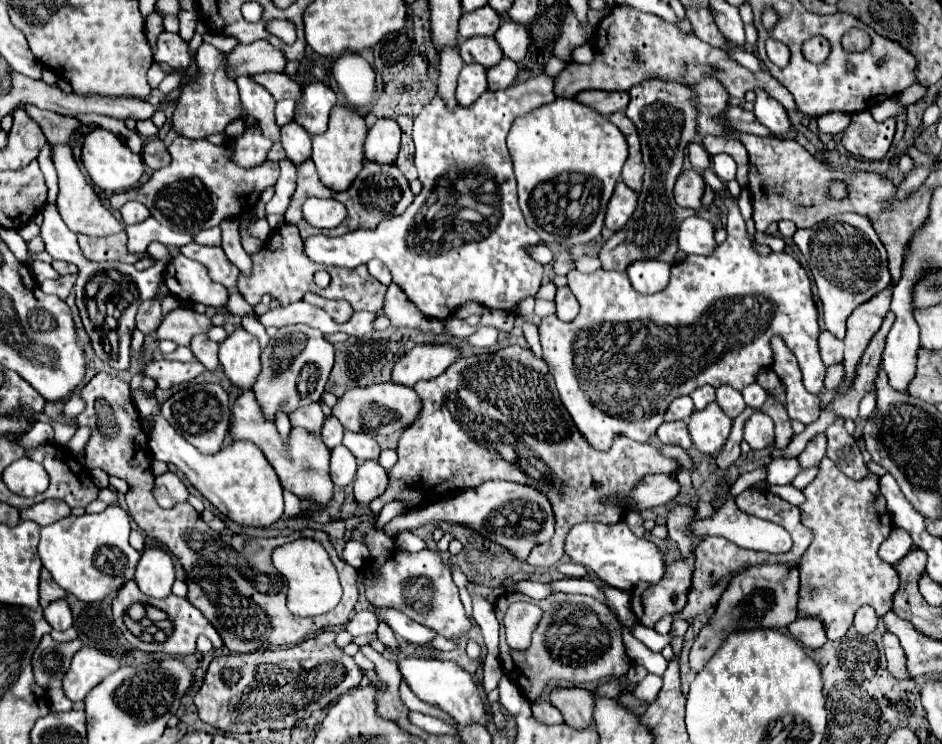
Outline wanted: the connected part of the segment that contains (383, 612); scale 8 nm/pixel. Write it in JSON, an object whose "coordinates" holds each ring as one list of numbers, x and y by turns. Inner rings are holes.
{"coordinates":[[376,608,376,618,378,622,384,622,388,624,396,636,408,640,408,642,414,642,414,644,424,644,428,640,432,640,436,634,428,628,424,628,422,624,410,620,406,614,394,610,394,608]]}

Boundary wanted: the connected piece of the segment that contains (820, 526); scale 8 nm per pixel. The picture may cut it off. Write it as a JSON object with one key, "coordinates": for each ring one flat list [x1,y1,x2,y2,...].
{"coordinates":[[824,458,824,460,820,462,820,474,818,474,816,480,814,480,812,484,808,484,802,492,804,492,804,496,806,496,806,502,800,506,802,524,806,524,808,528,812,528,814,540,812,540,812,544,808,546,808,550,802,554,802,560,800,560,800,600,798,600,798,616,800,616,800,618,812,616,812,618,822,620,822,624,824,624,824,628,826,628,826,634,828,634,828,640,840,640,840,638,848,632,848,628,852,626,854,614,856,614,856,610,858,610,862,604,872,604,878,616,884,616,884,614,892,608,892,596,894,596,894,592,898,590,898,582,900,582,900,580,898,580,898,572,896,572,890,564,884,564,884,562,878,558,878,548,880,548,880,544,886,540,886,536,890,534,890,530,892,530,892,520,890,520,888,510,886,510,886,500,884,500,884,496,882,496,880,490,878,490,878,476,870,474,870,476,866,476,864,480,850,480,848,476,844,476,844,474,836,468,836,464,834,464,830,458]]}

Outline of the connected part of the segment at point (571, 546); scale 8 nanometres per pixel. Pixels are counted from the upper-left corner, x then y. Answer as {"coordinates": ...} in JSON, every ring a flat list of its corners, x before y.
{"coordinates":[[622,520,612,526,594,522,576,524,566,538,566,554,574,562,592,570,602,582,626,592,630,592,638,582,656,584,666,572,666,560,658,546,646,538,634,536]]}

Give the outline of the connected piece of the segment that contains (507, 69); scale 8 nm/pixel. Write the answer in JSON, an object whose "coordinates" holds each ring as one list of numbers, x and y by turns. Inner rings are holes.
{"coordinates":[[502,58,494,68,488,70,488,90,504,90,514,84,518,66,512,60]]}

